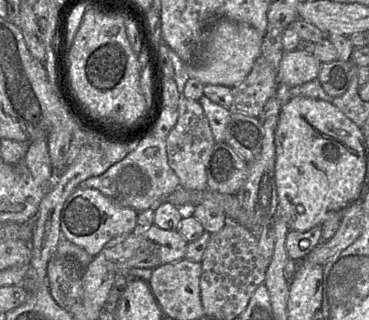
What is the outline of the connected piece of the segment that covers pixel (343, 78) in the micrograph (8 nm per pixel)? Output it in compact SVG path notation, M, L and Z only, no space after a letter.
M332 61L321 63L317 80L331 97L344 94L352 80L351 61Z

